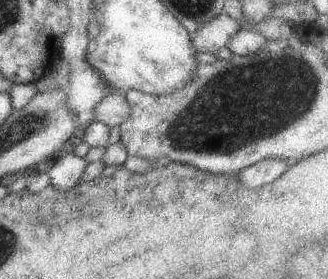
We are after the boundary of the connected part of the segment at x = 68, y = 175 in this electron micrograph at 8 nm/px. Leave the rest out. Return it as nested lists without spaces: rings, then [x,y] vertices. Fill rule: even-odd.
[[[72,154],[58,156],[50,161],[46,168],[49,184],[57,191],[66,192],[80,183],[82,171],[87,162],[82,157]]]

